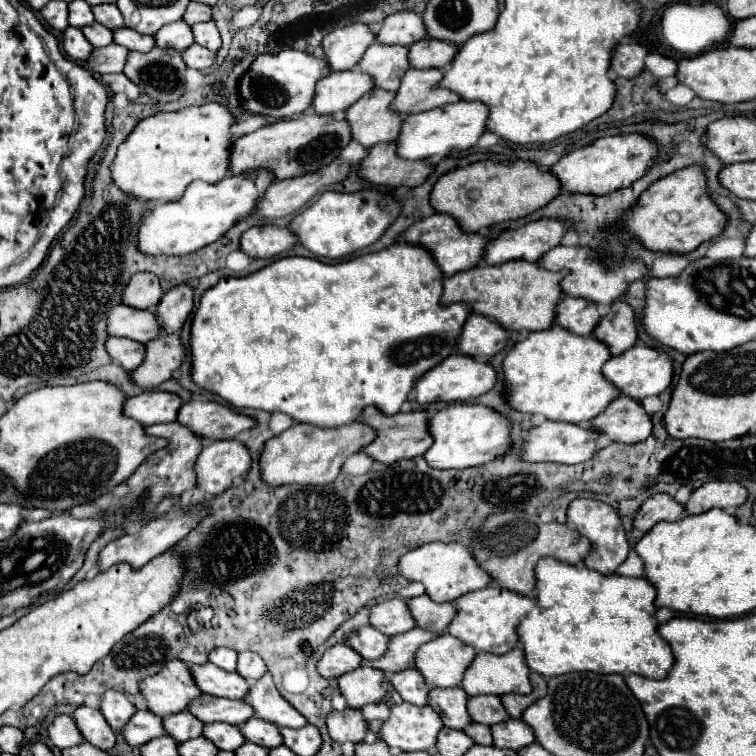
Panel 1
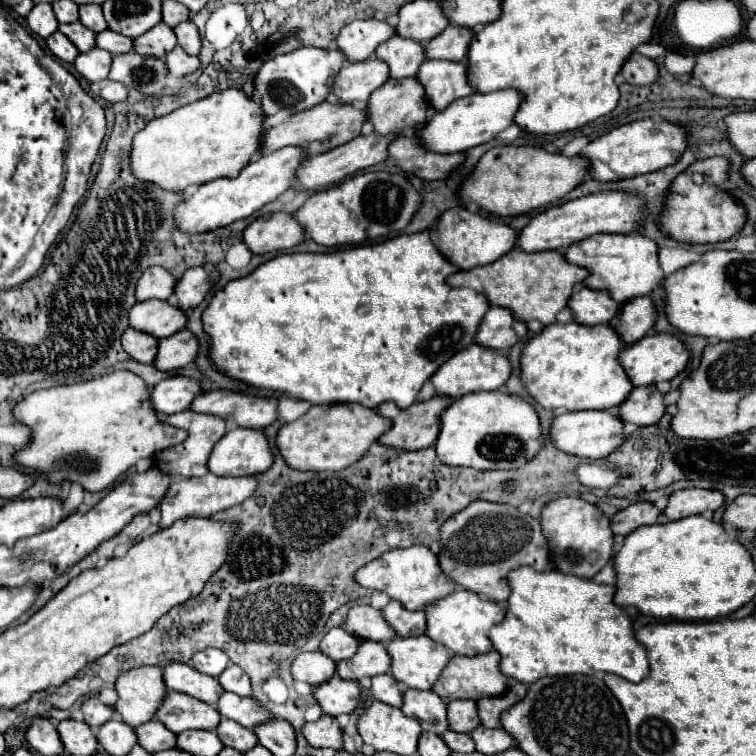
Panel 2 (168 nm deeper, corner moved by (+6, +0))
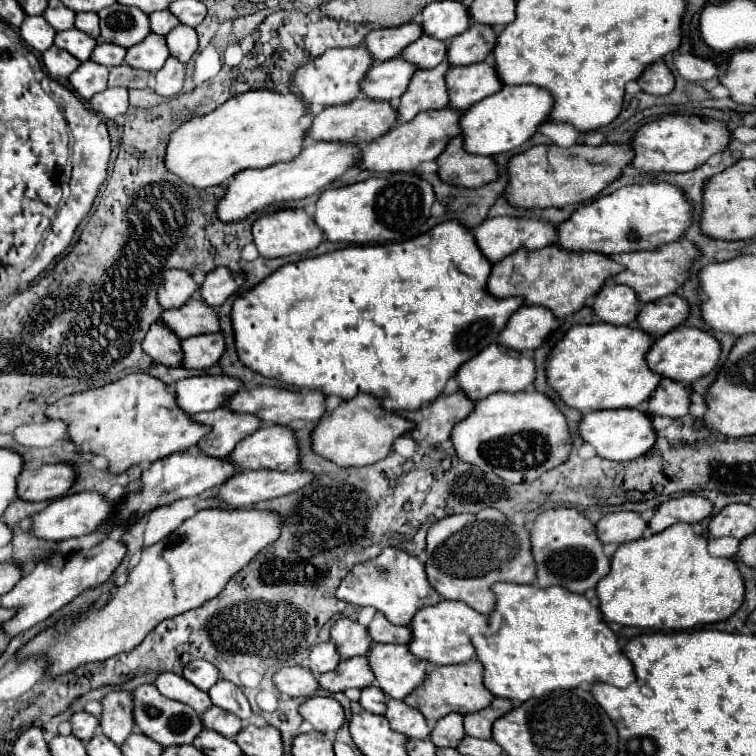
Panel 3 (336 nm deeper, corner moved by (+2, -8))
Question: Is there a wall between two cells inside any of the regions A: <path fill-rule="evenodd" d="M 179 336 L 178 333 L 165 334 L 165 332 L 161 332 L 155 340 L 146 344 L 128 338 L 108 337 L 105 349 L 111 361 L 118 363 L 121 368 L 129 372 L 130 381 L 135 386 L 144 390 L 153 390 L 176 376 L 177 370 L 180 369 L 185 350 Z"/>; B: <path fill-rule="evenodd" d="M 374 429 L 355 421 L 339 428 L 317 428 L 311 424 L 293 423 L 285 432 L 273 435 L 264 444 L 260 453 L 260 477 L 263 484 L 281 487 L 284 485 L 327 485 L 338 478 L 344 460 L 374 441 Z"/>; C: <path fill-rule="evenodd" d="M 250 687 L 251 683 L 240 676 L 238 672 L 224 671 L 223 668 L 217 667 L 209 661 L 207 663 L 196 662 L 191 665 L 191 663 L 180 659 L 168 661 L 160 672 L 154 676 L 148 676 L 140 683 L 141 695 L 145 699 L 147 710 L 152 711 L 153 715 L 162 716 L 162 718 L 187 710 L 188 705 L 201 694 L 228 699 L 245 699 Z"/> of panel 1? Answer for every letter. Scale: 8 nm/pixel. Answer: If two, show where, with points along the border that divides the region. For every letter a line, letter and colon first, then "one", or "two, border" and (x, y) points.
A: two, border (145, 344), (142, 362), (129, 372)
B: one
C: two, border (191, 665), (192, 678), (196, 686), (203, 693)

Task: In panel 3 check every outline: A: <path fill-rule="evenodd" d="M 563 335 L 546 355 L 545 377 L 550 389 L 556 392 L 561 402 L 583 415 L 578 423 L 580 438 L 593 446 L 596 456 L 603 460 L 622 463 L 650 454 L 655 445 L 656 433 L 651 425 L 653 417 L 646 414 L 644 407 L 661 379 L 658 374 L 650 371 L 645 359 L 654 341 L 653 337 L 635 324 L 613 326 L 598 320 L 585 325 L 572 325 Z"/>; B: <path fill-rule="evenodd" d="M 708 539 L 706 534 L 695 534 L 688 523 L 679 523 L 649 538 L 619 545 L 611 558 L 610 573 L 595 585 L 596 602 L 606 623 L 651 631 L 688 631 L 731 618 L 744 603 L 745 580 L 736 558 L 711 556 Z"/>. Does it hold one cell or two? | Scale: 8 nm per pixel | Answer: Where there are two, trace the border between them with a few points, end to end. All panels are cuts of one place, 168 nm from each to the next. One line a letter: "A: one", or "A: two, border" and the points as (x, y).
A: two, border (643, 409), (620, 407), (590, 410), (582, 414)
B: one

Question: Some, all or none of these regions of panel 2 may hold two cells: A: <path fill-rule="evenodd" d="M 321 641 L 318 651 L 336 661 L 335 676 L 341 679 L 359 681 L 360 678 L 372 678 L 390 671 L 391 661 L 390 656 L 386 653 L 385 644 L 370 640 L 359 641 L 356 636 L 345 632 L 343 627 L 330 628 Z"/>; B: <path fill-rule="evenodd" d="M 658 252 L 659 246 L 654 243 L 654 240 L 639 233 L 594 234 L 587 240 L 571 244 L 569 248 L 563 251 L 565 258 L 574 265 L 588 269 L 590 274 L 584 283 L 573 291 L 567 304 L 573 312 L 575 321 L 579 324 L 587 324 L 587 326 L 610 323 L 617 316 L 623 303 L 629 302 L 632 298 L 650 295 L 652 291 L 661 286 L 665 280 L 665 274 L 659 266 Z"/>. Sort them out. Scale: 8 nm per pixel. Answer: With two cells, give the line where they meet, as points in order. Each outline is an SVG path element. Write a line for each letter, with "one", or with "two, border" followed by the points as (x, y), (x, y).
A: two, border (360, 641), (357, 644), (355, 653), (336, 663)
B: two, border (582, 285), (593, 289), (608, 290), (610, 295), (620, 305)

